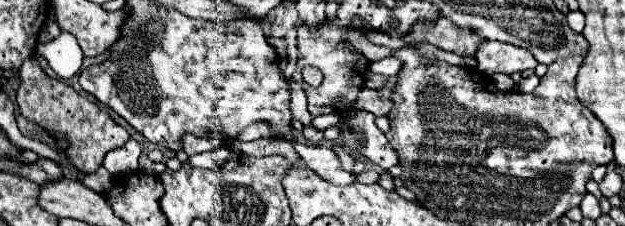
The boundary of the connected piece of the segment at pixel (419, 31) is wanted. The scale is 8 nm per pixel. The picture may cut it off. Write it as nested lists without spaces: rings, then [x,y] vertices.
[[[444,16],[438,18],[438,22],[430,24],[430,26],[424,26],[424,24],[418,24],[414,28],[412,34],[404,36],[406,42],[412,42],[412,40],[426,40],[442,50],[448,50],[448,52],[454,52],[458,56],[470,56],[474,58],[476,56],[476,50],[478,50],[478,44],[484,42],[484,38],[472,30],[464,30],[464,28],[458,28],[456,24],[452,24],[450,20],[446,20]]]

